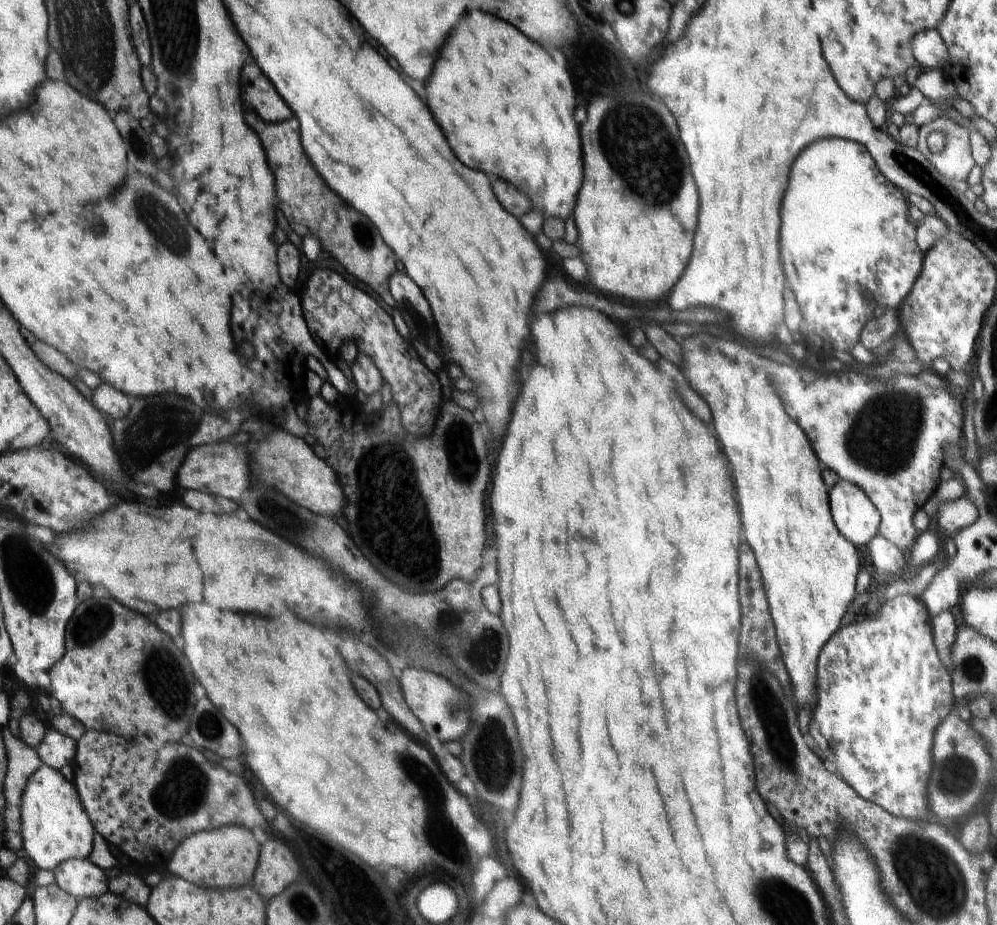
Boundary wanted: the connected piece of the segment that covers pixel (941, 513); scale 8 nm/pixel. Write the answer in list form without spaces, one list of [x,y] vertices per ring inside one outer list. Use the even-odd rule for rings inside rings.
[[[962,496],[940,504],[934,518],[946,537],[954,538],[957,532],[976,522],[978,513],[974,502],[968,496]]]

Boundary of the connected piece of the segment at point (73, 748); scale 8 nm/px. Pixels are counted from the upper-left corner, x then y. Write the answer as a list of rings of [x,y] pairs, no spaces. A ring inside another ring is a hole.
[[[52,728],[46,731],[42,744],[38,744],[35,751],[43,762],[60,770],[62,766],[72,765],[77,754],[77,741]]]

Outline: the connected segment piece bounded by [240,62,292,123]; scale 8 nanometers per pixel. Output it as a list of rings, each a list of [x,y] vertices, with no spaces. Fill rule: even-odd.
[[[254,62],[242,68],[240,92],[243,102],[264,122],[282,122],[292,116],[286,102],[278,96],[276,88],[270,84],[270,80],[266,80],[262,70]]]

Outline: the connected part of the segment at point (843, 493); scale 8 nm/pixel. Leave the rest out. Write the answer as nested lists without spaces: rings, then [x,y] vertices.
[[[839,478],[828,494],[832,518],[846,540],[855,547],[866,546],[878,535],[880,513],[862,488]]]

